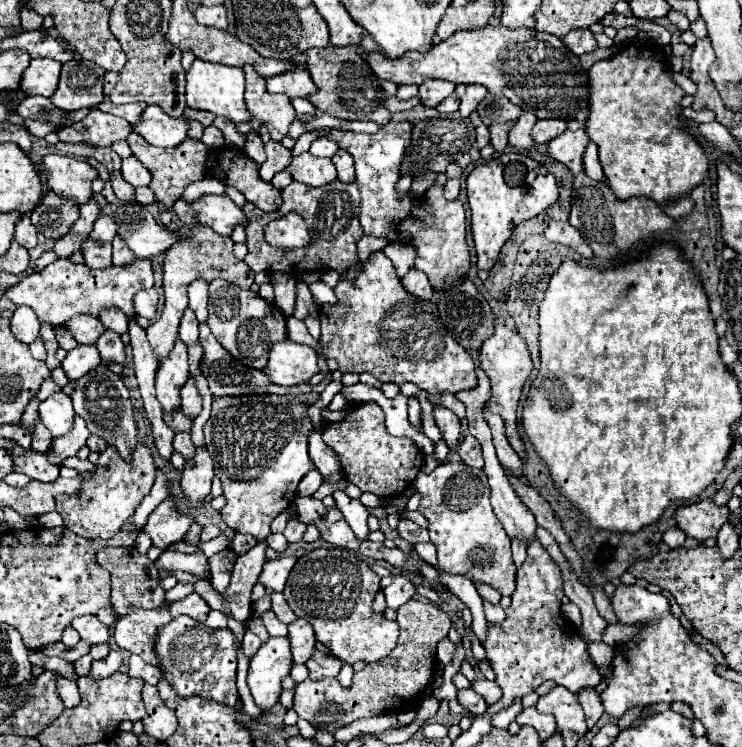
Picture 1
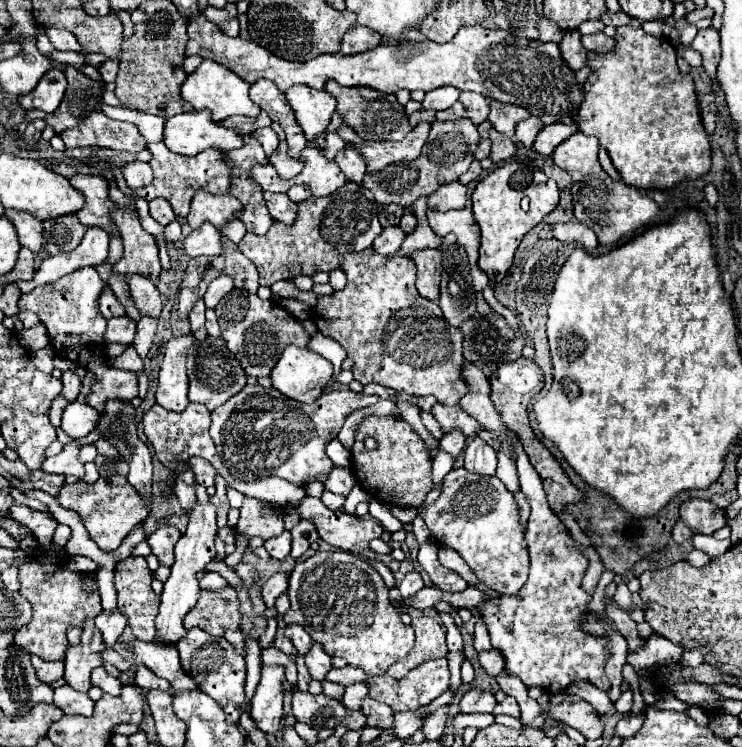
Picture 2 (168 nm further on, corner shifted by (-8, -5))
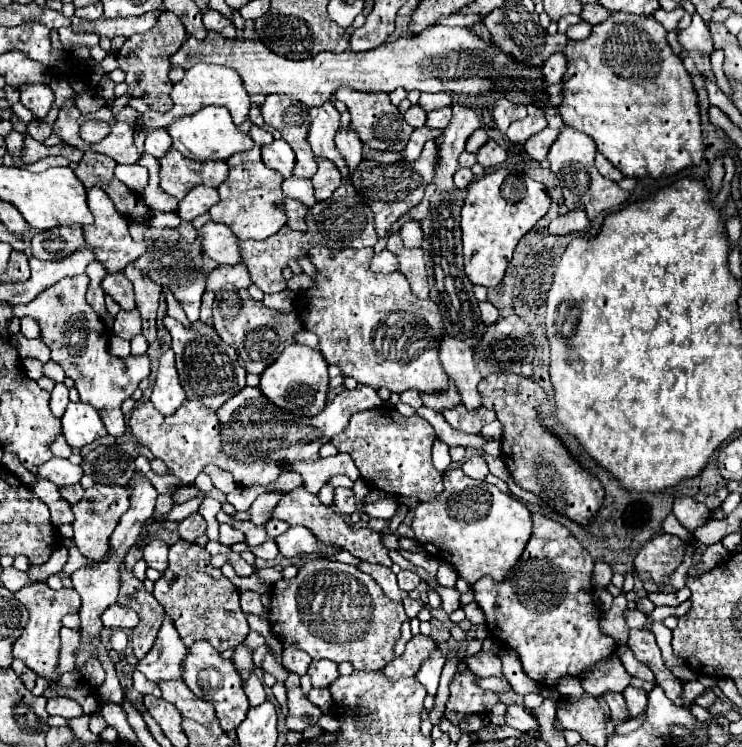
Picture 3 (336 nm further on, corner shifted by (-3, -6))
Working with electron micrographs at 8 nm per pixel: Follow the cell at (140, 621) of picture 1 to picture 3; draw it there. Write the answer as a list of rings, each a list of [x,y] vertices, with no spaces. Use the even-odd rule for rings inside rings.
[[[161,682],[161,698],[171,702],[185,718],[195,720],[199,724],[211,724],[215,720],[215,710],[211,702],[203,702],[197,698],[183,682]]]

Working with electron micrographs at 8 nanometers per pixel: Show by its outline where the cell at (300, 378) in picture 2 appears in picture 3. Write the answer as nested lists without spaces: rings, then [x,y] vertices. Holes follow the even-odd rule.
[[[295,342],[287,346],[271,366],[265,368],[265,372],[261,374],[259,390],[277,408],[283,408],[283,412],[291,412],[297,416],[317,416],[323,410],[323,404],[327,404],[327,362],[319,350]]]

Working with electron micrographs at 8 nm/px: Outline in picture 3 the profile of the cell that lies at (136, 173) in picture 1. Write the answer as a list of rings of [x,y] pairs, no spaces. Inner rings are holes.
[[[119,164],[115,168],[115,178],[127,184],[133,192],[143,192],[143,188],[147,186],[147,168],[139,164],[131,164],[131,166]]]

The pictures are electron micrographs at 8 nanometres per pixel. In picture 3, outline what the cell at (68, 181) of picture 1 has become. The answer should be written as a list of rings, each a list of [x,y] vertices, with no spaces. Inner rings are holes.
[[[91,188],[87,192],[87,202],[89,202],[89,208],[95,216],[95,224],[91,226],[85,226],[85,240],[89,246],[93,246],[95,250],[95,260],[101,262],[105,266],[107,272],[121,272],[129,262],[137,260],[147,248],[151,247],[153,243],[148,241],[133,242],[131,236],[129,236],[129,228],[127,228],[127,220],[125,216],[119,216],[119,212],[115,210],[113,202],[107,200],[107,194],[99,188]]]

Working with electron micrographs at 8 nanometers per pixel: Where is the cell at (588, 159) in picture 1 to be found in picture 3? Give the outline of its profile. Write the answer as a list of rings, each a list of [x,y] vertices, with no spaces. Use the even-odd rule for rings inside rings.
[[[597,154],[597,158],[595,158],[595,168],[597,168],[605,178],[609,178],[609,180],[613,180],[613,182],[619,182],[619,180],[623,178],[623,174],[621,174],[603,154]]]

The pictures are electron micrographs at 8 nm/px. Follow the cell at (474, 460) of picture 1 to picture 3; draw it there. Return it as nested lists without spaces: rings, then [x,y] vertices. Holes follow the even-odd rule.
[[[471,456],[469,460],[465,460],[465,462],[463,462],[463,472],[465,472],[469,478],[479,478],[479,480],[483,480],[483,478],[489,474],[487,462],[485,462],[483,456]]]

